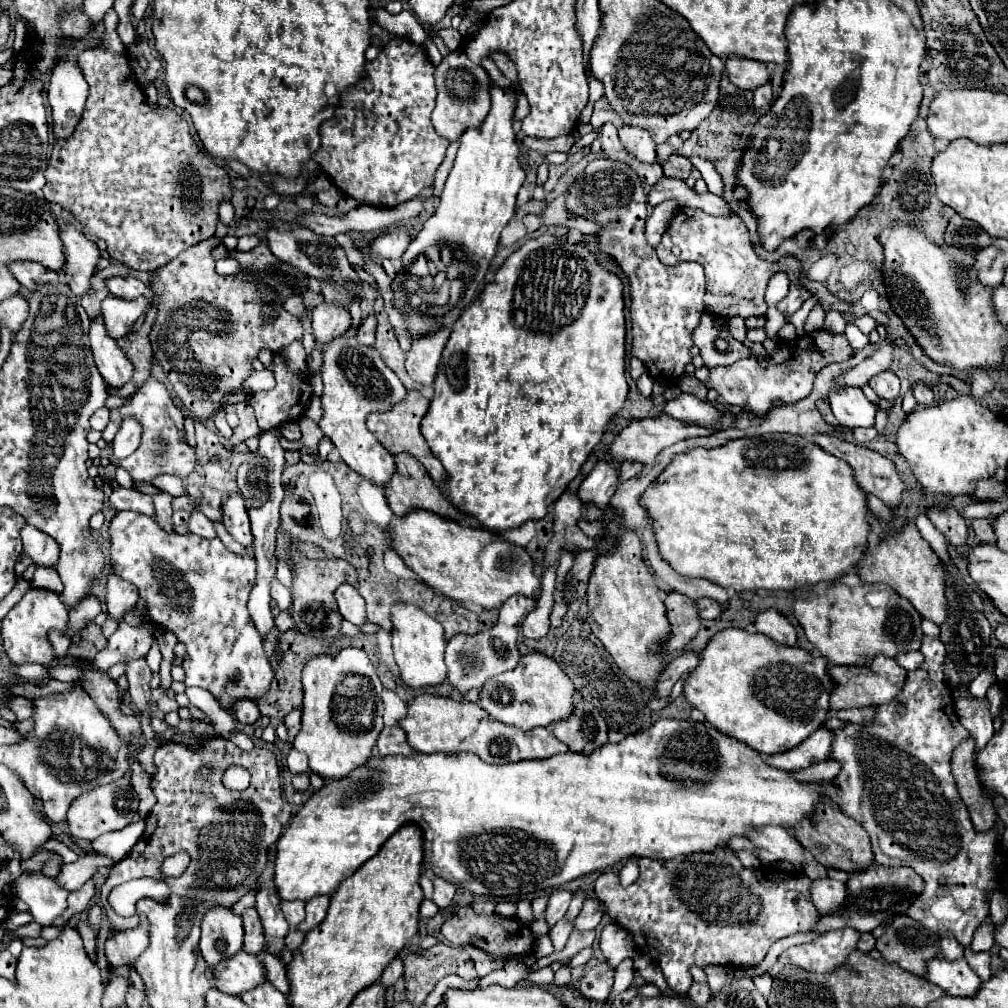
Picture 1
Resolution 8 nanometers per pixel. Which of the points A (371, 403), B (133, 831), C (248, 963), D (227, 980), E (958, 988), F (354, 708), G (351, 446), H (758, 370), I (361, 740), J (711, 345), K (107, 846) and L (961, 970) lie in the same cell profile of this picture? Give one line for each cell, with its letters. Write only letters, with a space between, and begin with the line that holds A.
A G
B K
C D
E L
F I
H
J

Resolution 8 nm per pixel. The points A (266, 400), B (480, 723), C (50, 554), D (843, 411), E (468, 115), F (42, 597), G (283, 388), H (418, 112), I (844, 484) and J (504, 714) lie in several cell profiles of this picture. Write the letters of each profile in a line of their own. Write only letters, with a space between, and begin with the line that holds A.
A G
B
C
D
E
F
H
I
J

